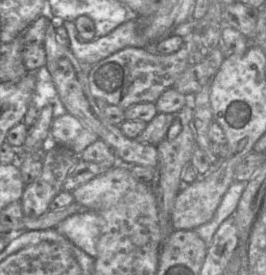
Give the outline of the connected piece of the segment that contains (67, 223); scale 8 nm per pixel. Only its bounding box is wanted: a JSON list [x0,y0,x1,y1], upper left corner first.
[58,210,104,258]

